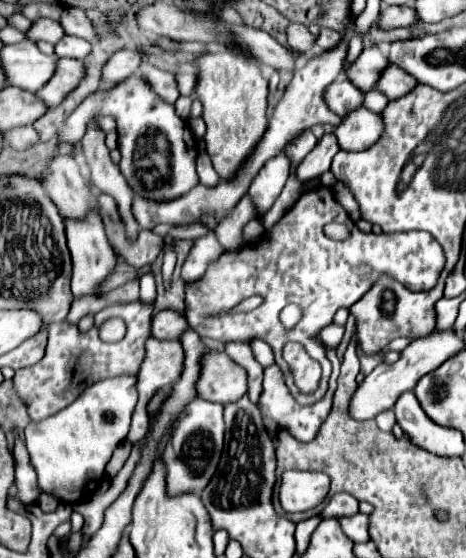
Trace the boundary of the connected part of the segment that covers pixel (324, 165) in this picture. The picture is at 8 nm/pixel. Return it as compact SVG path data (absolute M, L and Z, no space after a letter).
M327 133L323 135L317 145L313 147L313 151L303 159L303 163L297 167L297 177L301 181L311 181L315 177L319 177L321 173L329 171L331 167L331 159L335 157L335 153L339 151L339 143L335 133Z

